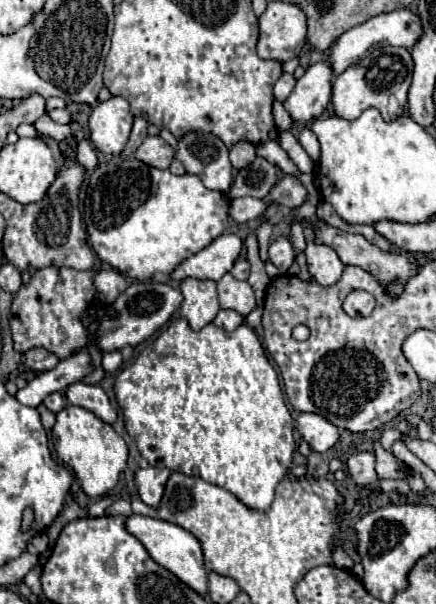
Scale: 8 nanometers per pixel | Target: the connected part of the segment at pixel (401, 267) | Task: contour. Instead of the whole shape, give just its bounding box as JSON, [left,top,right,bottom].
[315,219,419,293]

